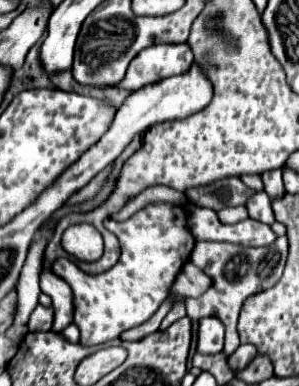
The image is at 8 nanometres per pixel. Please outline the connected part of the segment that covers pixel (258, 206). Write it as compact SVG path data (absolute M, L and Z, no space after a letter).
M259 191L259 193L253 193L247 203L247 213L251 219L259 221L259 223L265 223L265 225L271 225L275 221L273 217L273 209L271 209L271 199L265 191Z

